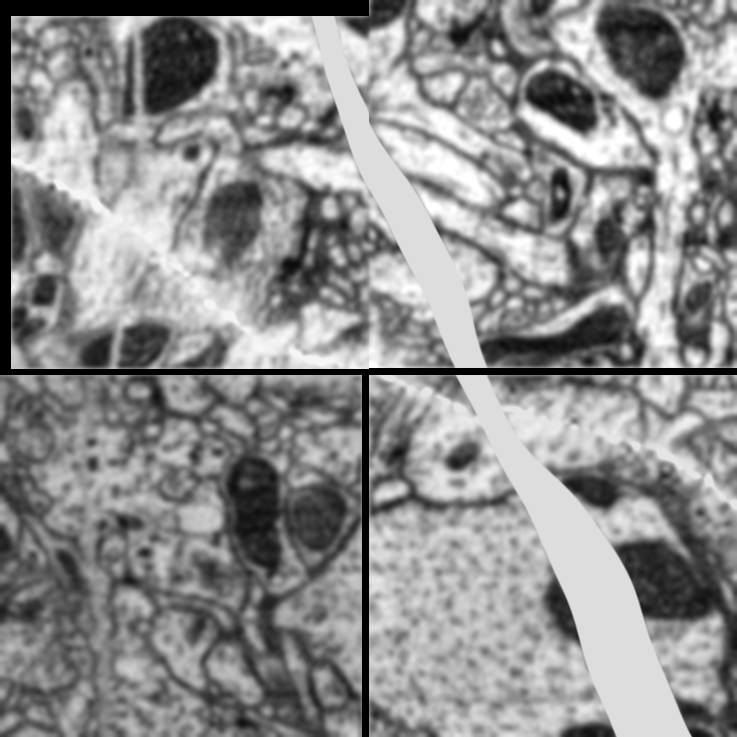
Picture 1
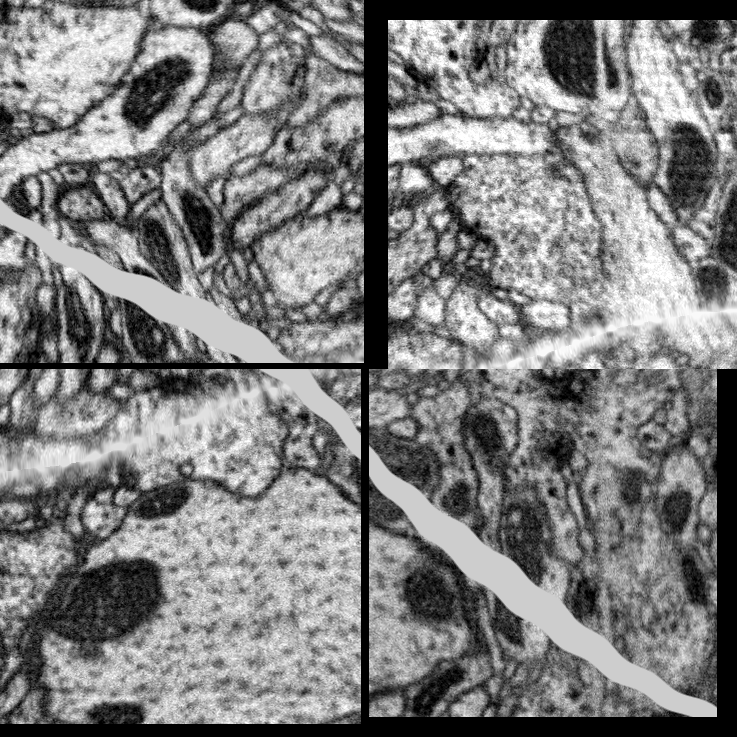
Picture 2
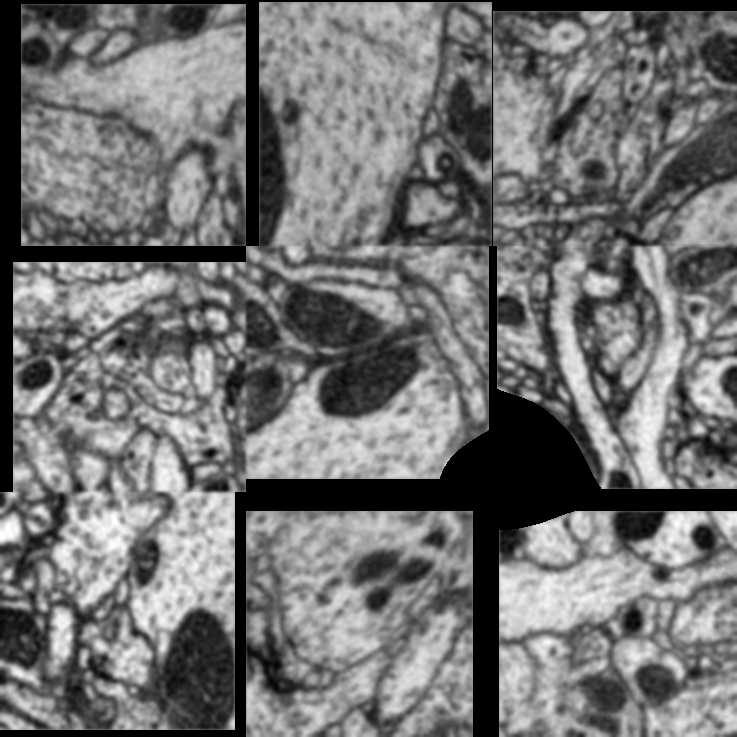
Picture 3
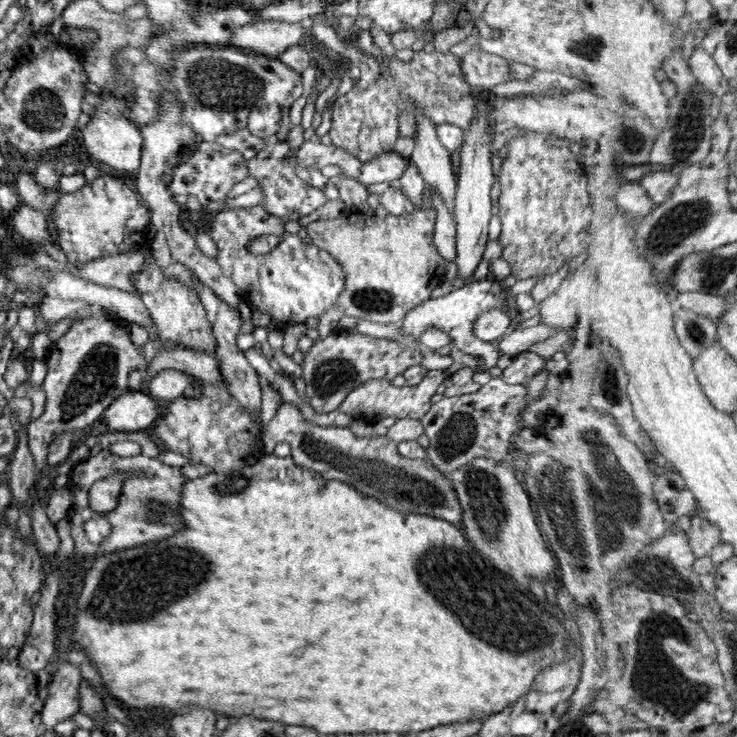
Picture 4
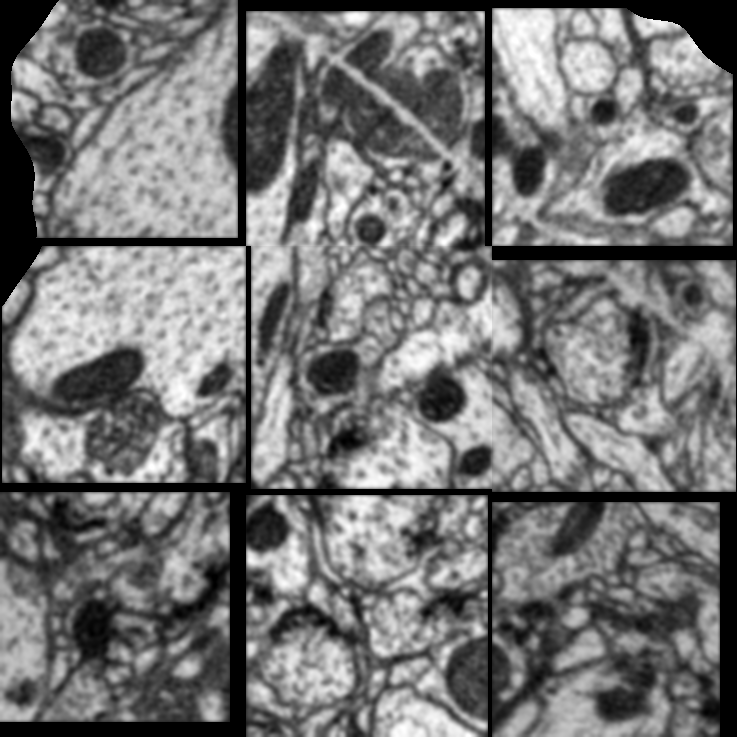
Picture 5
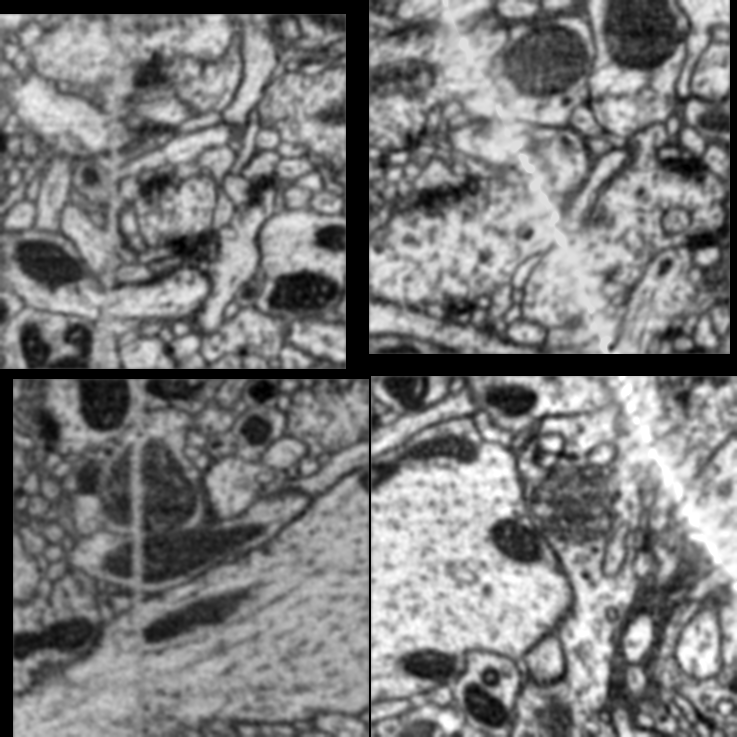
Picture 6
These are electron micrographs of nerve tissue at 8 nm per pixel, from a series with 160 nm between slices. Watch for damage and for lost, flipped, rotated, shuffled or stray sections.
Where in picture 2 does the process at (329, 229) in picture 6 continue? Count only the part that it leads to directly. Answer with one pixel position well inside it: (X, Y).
(300, 260)

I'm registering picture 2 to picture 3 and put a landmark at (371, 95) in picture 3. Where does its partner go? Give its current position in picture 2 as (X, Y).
(256, 669)

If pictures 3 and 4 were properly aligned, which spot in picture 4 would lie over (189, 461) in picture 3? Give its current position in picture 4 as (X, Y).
(256, 204)

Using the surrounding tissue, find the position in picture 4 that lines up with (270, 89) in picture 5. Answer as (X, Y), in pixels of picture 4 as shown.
(554, 632)

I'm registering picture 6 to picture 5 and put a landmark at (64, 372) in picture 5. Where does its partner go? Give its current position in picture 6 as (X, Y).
(564, 595)

